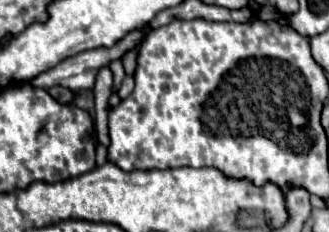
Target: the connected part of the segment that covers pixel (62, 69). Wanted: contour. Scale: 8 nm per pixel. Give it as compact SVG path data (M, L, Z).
M133 30L133 32L129 32L123 40L119 40L113 48L95 48L95 50L85 50L83 54L75 54L75 56L71 56L71 58L65 58L63 62L59 62L59 66L53 66L51 70L39 74L39 78L33 78L33 80L27 82L27 84L35 86L35 88L45 88L45 90L51 88L51 86L63 86L63 88L67 88L67 90L71 90L71 92L77 92L77 90L83 90L83 88L89 90L89 88L93 88L93 84L95 84L97 70L99 70L101 66L109 66L111 60L121 58L121 56L125 54L125 50L133 48L141 38L143 38L141 30Z

